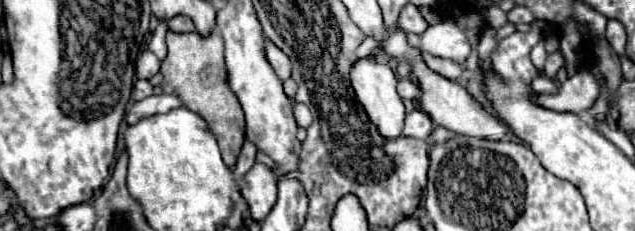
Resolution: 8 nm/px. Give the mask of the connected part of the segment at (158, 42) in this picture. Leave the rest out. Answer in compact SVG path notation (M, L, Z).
M161 21L153 33L153 39L149 43L149 49L163 61L167 55L167 45L165 45L165 33L167 33L167 21Z

